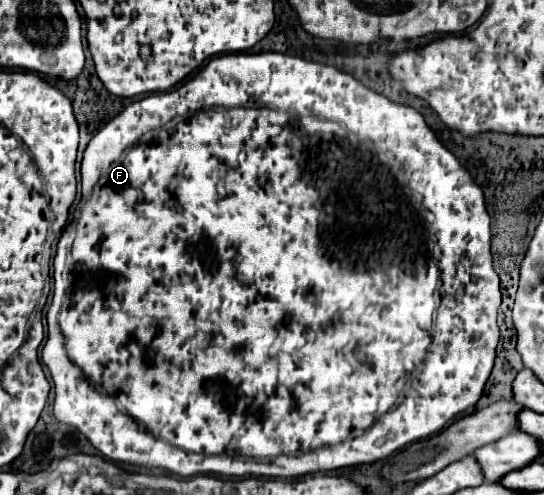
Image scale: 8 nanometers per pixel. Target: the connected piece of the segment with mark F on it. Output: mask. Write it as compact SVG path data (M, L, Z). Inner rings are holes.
M278 52L224 54L213 57L194 78L190 78L188 82L176 86L174 90L150 94L144 100L138 100L138 102L130 104L128 108L124 108L116 118L112 118L88 142L84 158L82 158L80 174L82 174L82 200L78 203L74 214L76 218L76 238L74 238L74 244L72 244L72 250L70 250L72 262L68 266L64 262L56 262L56 272L53 273L53 299L46 315L46 317L54 318L48 318L48 328L50 330L48 330L48 340L44 344L44 350L42 350L42 360L48 366L50 378L54 386L56 386L56 398L54 398L53 403L53 412L56 420L62 422L62 424L74 426L76 430L80 430L90 440L90 444L96 450L100 450L104 456L108 456L110 460L122 462L122 464L128 464L128 466L136 466L136 468L164 470L166 474L174 474L174 476L182 476L182 478L198 476L198 474L214 474L214 476L222 474L222 476L234 476L234 478L236 476L238 478L242 478L242 476L298 478L298 476L306 476L306 474L312 474L312 472L338 470L338 468L344 468L344 466L356 466L356 464L366 464L366 462L382 460L382 458L390 456L392 452L400 450L406 444L412 444L416 440L422 440L422 438L428 438L432 434L442 432L458 414L466 412L468 408L472 410L476 406L476 402L480 400L484 384L486 384L486 380L490 376L490 370L494 366L496 346L498 346L498 340L500 340L500 330L498 330L498 324L496 324L496 314L498 314L498 308L500 308L502 302L502 294L500 278L498 278L498 274L496 274L496 270L492 266L490 216L486 212L484 194L482 194L480 186L474 184L474 180L470 178L470 174L466 172L466 168L438 142L438 138L434 136L434 132L424 122L422 114L416 112L414 108L390 102L386 96L368 90L358 80L354 80L350 74L346 74L342 70L336 70L335 66L308 62L308 60L302 60L302 58ZM318 178L326 178L326 186L322 186L322 182L318 182ZM342 190L354 190L354 192L358 192L360 198L350 198L350 192L342 192ZM428 231L435 231L435 235L438 234L438 246L442 250L442 256L440 256L440 262L438 262L438 266L440 266L438 274L434 274L434 260L436 260L436 256L434 256L434 240L432 240L432 252L430 252L428 234L424 234L424 232ZM434 310L436 310L436 320L434 320L434 338L432 338L432 314L434 314ZM422 360L424 360L424 366L422 366L418 378L414 380L412 388L406 392L404 400L398 406L394 406L396 400L398 400L398 396L400 396L400 392L402 392L402 388L404 388L404 384L406 384L406 380L420 368ZM260 364L266 364L266 370L260 370ZM386 402L390 406L394 406L394 408L386 410Z

